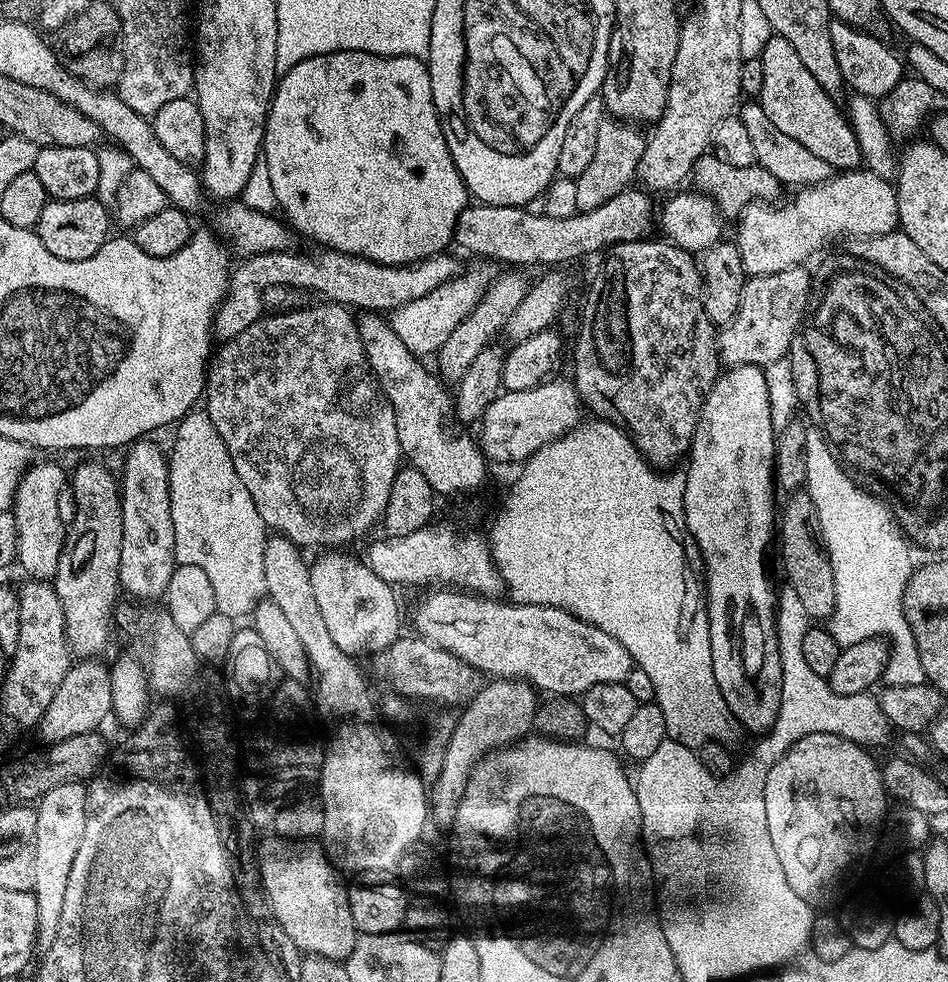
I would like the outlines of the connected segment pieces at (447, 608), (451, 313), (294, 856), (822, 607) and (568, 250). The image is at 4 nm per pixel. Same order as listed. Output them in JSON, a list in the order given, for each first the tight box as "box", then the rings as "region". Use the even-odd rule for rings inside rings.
[{"box":[415,590,632,698],"region":[[[463,590],[429,592],[432,593],[416,608],[415,635],[442,646],[442,650],[454,654],[481,674],[489,672],[487,675],[492,678],[523,678],[541,693],[548,692],[544,694],[556,698],[576,698],[590,690],[590,686],[598,686],[602,682],[623,684],[632,673],[632,655],[622,642],[618,642],[618,638],[561,608],[523,602],[499,604],[499,599]]]},{"box":[390,272,486,358],"region":[[[480,272],[457,274],[450,282],[438,286],[438,290],[430,290],[422,298],[414,302],[406,302],[406,306],[396,309],[391,313],[390,323],[394,334],[402,340],[406,350],[413,352],[418,358],[428,358],[440,351],[442,342],[454,334],[454,326],[474,310],[474,306],[483,296],[486,279]]]},{"box":[258,839,358,961],"region":[[[271,839],[259,845],[258,859],[264,893],[268,895],[274,918],[282,922],[301,953],[347,961],[358,935],[354,914],[350,914],[348,884],[340,881],[341,873],[319,843]]]},{"box":[778,490,836,622],"region":[[[797,490],[787,497],[784,513],[778,516],[778,552],[784,555],[784,572],[788,575],[787,587],[798,594],[806,614],[816,622],[824,622],[836,610],[834,594],[834,570],[830,566],[830,554],[822,538],[822,522],[818,522],[818,506],[806,490]]]},{"box":[455,186,654,266],"region":[[[636,186],[623,188],[610,202],[598,206],[589,212],[577,211],[570,218],[550,218],[538,212],[530,212],[521,206],[494,206],[493,204],[469,203],[467,208],[458,214],[455,243],[461,244],[468,252],[476,256],[490,256],[494,260],[502,260],[506,266],[524,266],[520,264],[548,264],[544,266],[564,266],[567,260],[576,260],[583,252],[600,252],[621,244],[627,240],[642,240],[651,237],[654,232],[653,197],[647,191]]]}]

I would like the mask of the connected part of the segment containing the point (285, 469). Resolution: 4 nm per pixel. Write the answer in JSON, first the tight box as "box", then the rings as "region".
{"box":[206,302,402,550],"region":[[[328,302],[325,308],[316,308],[313,312],[276,312],[265,314],[256,320],[238,338],[223,341],[218,348],[220,360],[213,359],[206,373],[206,411],[210,422],[218,430],[226,450],[242,478],[242,486],[250,490],[254,506],[262,518],[265,529],[290,538],[302,550],[328,550],[335,546],[348,546],[351,540],[364,536],[372,527],[379,525],[384,511],[390,502],[390,488],[394,486],[396,473],[402,467],[402,453],[398,442],[398,422],[386,394],[381,390],[376,376],[370,370],[362,342],[356,330],[356,316],[348,310],[338,310],[337,305]]]}

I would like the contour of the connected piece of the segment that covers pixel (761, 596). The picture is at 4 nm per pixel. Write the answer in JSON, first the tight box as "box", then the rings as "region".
{"box":[684,364,780,734],"region":[[[743,364],[725,371],[722,378],[717,379],[716,387],[708,391],[704,400],[704,411],[696,423],[696,434],[692,438],[690,459],[687,461],[686,494],[684,495],[684,524],[690,533],[690,540],[700,547],[700,556],[704,559],[704,568],[708,571],[708,625],[710,626],[710,650],[712,665],[718,682],[718,690],[724,692],[726,706],[737,716],[740,727],[745,733],[763,734],[772,727],[772,717],[778,714],[780,705],[780,643],[774,635],[774,588],[772,592],[772,576],[764,565],[764,555],[774,548],[774,512],[772,516],[772,488],[774,489],[774,429],[770,422],[769,398],[764,391],[764,373],[755,364]]]}

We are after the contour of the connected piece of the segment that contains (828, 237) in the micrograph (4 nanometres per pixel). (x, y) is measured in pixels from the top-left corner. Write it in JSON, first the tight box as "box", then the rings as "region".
{"box":[734,170,902,276],"region":[[[867,170],[841,171],[826,182],[812,188],[799,189],[795,195],[793,200],[788,200],[785,204],[777,203],[775,206],[765,206],[760,202],[747,204],[735,221],[734,242],[738,246],[738,254],[742,254],[742,266],[748,276],[776,274],[787,268],[803,265],[808,262],[804,260],[810,259],[815,252],[822,251],[827,244],[832,244],[843,236],[863,238],[895,232],[899,225],[896,223],[900,220],[900,212],[902,213],[902,200],[893,181],[878,178],[878,174]]]}

